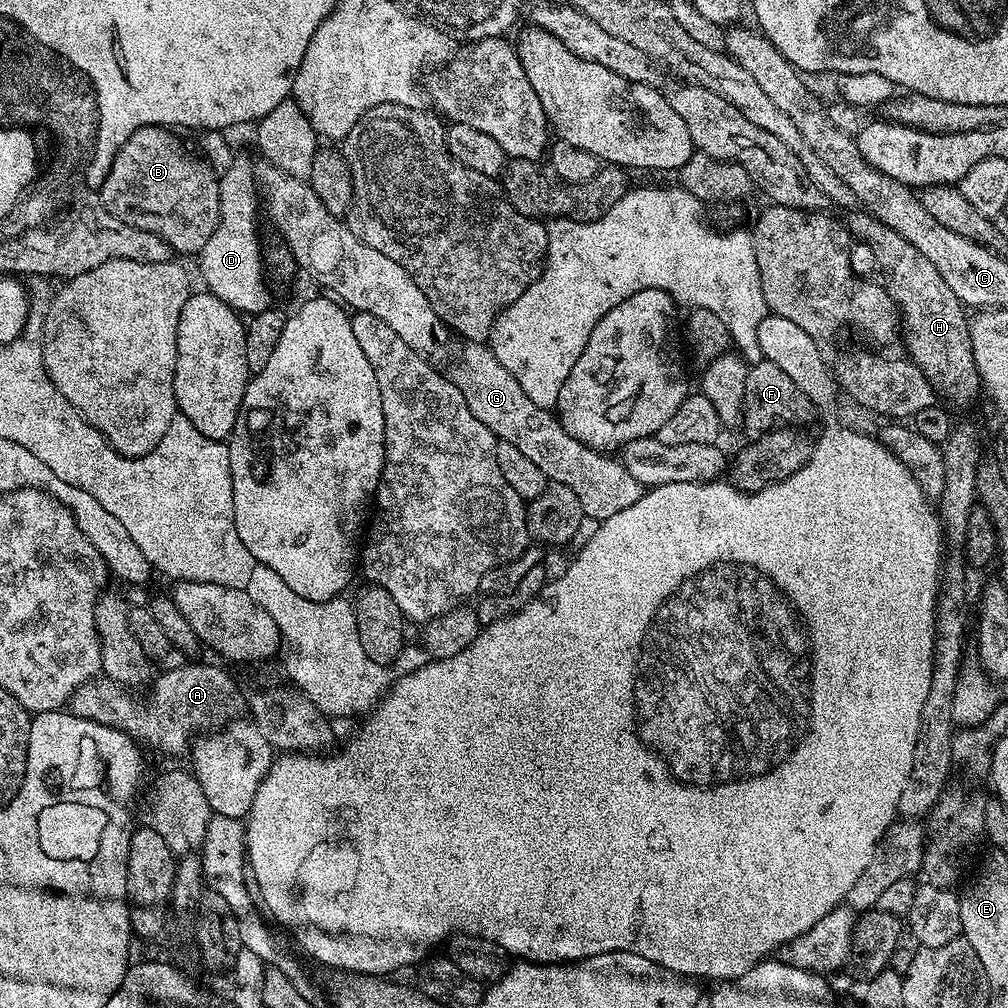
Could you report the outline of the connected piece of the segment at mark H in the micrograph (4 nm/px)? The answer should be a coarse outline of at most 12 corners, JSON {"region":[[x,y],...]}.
{"region":[[847,213],[900,310],[907,355],[948,400],[982,396],[966,305],[934,262]]}

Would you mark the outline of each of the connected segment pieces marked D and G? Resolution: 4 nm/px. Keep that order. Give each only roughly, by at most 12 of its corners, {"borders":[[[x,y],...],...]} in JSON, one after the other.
{"borders":[[[219,173],[203,287],[241,314],[273,303],[256,229],[255,175]],[[487,343],[454,386],[497,441],[570,486],[589,521],[644,496],[619,459],[570,438]]]}

